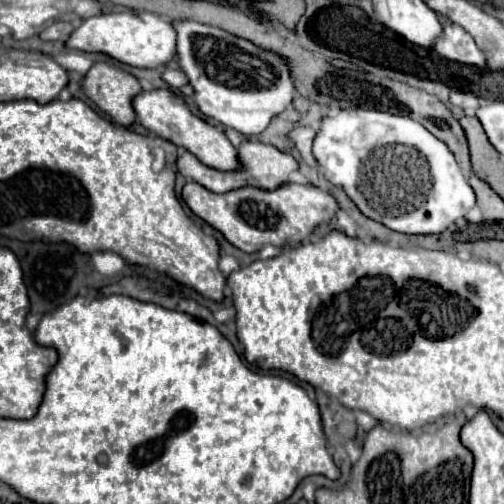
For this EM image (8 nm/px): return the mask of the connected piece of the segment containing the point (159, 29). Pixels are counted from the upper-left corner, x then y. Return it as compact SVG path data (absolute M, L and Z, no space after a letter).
M133 12L99 14L83 20L71 32L65 46L81 52L101 52L137 68L157 68L175 56L175 30L169 20L163 20L159 14L151 12L147 12L147 18Z

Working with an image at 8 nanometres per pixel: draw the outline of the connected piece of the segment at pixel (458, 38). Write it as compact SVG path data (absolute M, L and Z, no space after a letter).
M445 24L445 34L443 38L439 38L435 42L435 50L453 62L461 62L467 66L479 66L479 68L487 68L487 56L483 54L483 50L479 50L479 46L475 46L475 40L471 38L471 34L467 34L461 26L457 24Z

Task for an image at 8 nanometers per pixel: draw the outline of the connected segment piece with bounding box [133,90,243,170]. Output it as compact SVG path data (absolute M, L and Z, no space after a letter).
M169 90L141 92L141 94L135 96L133 106L135 106L139 122L149 132L173 142L175 146L185 148L191 154L195 154L205 166L211 166L215 170L241 170L243 168L241 162L239 162L237 148L229 142L229 138L225 136L223 128L211 126L203 118L191 114L191 110L185 106L185 102L179 96L175 96L173 92L169 92Z

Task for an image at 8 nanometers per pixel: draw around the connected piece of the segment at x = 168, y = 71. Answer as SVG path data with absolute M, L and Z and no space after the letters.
M165 68L163 74L161 74L161 78L163 78L171 88L179 88L179 86L187 84L187 76L185 76L183 72L179 72L179 70L173 70L173 68Z

